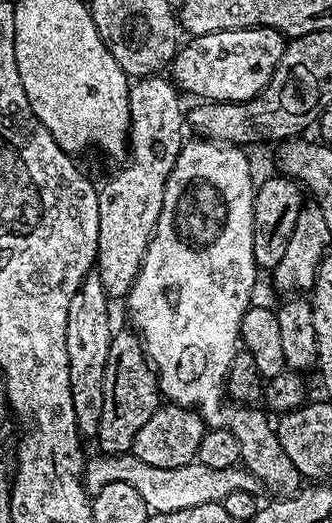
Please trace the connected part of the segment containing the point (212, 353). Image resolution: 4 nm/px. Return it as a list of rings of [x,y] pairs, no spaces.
[[[207,140],[185,141],[176,157],[174,172],[166,180],[162,196],[162,212],[152,233],[146,256],[126,299],[131,329],[140,335],[144,354],[152,363],[160,381],[160,393],[171,405],[195,410],[204,419],[205,427],[229,430],[238,436],[240,462],[263,487],[268,486],[280,496],[301,489],[301,467],[295,466],[286,456],[286,448],[276,435],[276,427],[263,409],[251,410],[248,404],[227,404],[224,381],[228,379],[230,360],[238,353],[242,316],[253,301],[252,289],[256,286],[258,267],[254,260],[254,196],[252,166],[241,147],[227,142]]]

